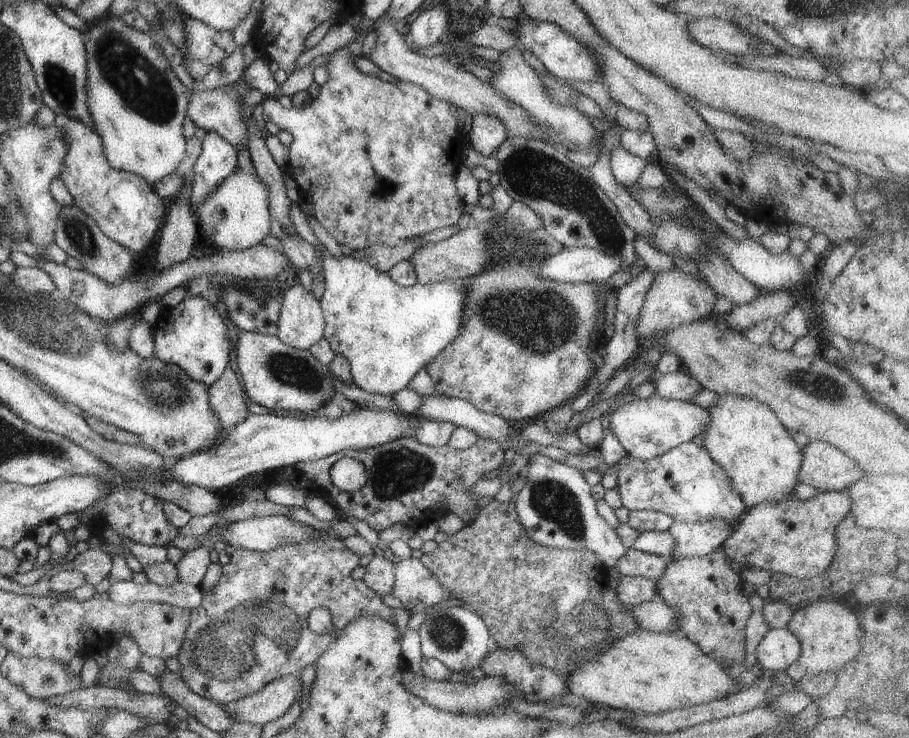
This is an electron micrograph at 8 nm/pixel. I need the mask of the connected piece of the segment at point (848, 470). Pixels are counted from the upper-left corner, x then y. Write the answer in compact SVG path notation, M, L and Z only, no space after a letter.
M812 441L802 452L799 479L820 491L843 491L867 476L852 458L823 441Z

